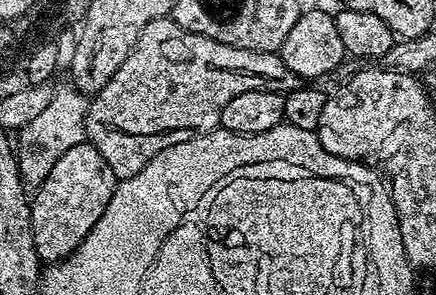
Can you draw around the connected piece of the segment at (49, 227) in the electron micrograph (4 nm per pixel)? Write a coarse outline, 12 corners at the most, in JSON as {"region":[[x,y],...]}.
{"region":[[72,142],[30,200],[34,246],[65,260],[118,183],[93,144]]}

